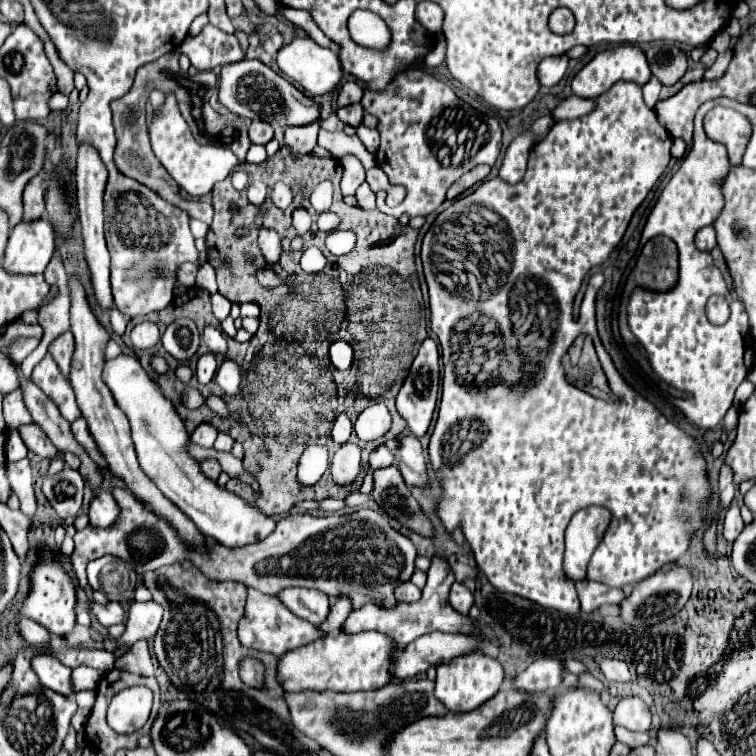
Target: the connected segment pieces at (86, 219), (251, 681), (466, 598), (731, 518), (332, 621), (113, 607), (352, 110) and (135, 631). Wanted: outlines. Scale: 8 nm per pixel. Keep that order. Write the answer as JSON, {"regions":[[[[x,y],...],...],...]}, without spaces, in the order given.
{"regions":[[[[81,145],[77,153],[77,207],[79,207],[79,219],[81,219],[81,235],[83,235],[83,251],[85,261],[91,273],[91,287],[97,303],[103,307],[103,311],[111,311],[113,307],[113,295],[109,285],[109,251],[103,237],[103,191],[107,183],[107,171],[101,163],[97,151],[89,145]]],[[[241,659],[241,681],[253,689],[265,689],[265,665],[259,659]]],[[[453,583],[451,585],[451,591],[449,591],[449,603],[451,603],[451,607],[457,613],[467,615],[469,609],[471,609],[471,605],[473,605],[473,595],[471,595],[471,591],[465,585]]],[[[731,505],[731,507],[727,509],[727,513],[725,513],[723,537],[725,537],[729,543],[733,543],[733,541],[739,537],[741,531],[743,531],[743,519],[741,519],[741,515],[739,515],[739,507],[737,507],[737,505]]],[[[341,597],[341,599],[337,599],[335,603],[333,603],[333,607],[331,607],[331,615],[329,615],[329,619],[325,621],[325,623],[321,623],[321,629],[323,631],[327,631],[327,633],[333,633],[333,631],[337,631],[337,627],[347,619],[347,615],[349,615],[349,611],[351,611],[351,601],[345,597]]],[[[93,603],[91,605],[91,613],[97,617],[97,621],[103,625],[103,627],[109,627],[109,625],[115,625],[115,623],[123,623],[125,621],[125,611],[119,603],[107,603],[107,605],[99,605],[99,603]]],[[[353,103],[353,105],[347,105],[347,107],[337,109],[337,117],[339,117],[343,123],[351,125],[351,127],[361,125],[363,115],[365,115],[365,111],[363,111],[363,107],[361,107],[359,103]]],[[[133,601],[127,611],[125,633],[117,639],[115,647],[121,649],[125,645],[133,645],[139,639],[151,639],[157,633],[157,627],[161,623],[161,615],[163,615],[161,605],[157,605],[153,601],[145,601],[145,603]]]]}

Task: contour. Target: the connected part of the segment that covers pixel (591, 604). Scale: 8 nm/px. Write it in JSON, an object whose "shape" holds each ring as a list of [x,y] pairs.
{"shape":[[[589,579],[577,581],[577,593],[579,593],[583,611],[595,611],[605,603],[621,603],[621,599],[625,599],[621,589],[615,589],[597,581],[589,581]]]}

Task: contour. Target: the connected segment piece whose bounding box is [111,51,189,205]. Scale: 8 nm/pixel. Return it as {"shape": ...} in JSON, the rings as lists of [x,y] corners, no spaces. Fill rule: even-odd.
{"shape":[[[171,51],[156,61],[151,61],[151,63],[143,65],[143,67],[139,67],[131,91],[125,97],[111,103],[113,125],[117,138],[115,147],[115,165],[117,165],[117,169],[123,175],[127,175],[131,179],[137,179],[145,187],[157,191],[165,201],[169,201],[173,205],[179,205],[181,191],[179,191],[179,185],[165,171],[165,168],[159,163],[151,149],[146,120],[146,103],[150,92],[155,87],[155,81],[159,81],[159,89],[169,89],[175,95],[189,95],[189,91],[185,91],[185,83],[189,83],[189,75],[181,71],[179,58],[180,54],[178,52]],[[165,72],[167,72],[167,83],[165,83]],[[157,75],[161,75],[161,77],[157,77]]]}

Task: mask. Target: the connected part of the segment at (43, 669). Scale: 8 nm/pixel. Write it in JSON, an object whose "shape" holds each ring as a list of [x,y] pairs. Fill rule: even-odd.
{"shape":[[[39,653],[31,659],[31,667],[37,673],[39,681],[61,693],[61,695],[71,695],[71,669],[67,665],[63,665],[59,659],[53,659],[53,655],[49,653]]]}

